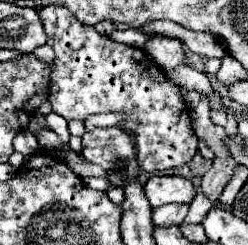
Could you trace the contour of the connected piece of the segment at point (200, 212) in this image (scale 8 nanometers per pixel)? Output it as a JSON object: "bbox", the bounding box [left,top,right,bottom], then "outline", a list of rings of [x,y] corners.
{"bbox":[184,175,212,223],"outline":[[[194,175],[192,177],[194,189],[196,189],[196,199],[190,203],[190,211],[188,211],[186,219],[184,219],[184,223],[200,223],[206,217],[206,211],[210,211],[210,207],[212,207],[210,199],[200,189],[200,181],[202,181],[200,175]]]}

